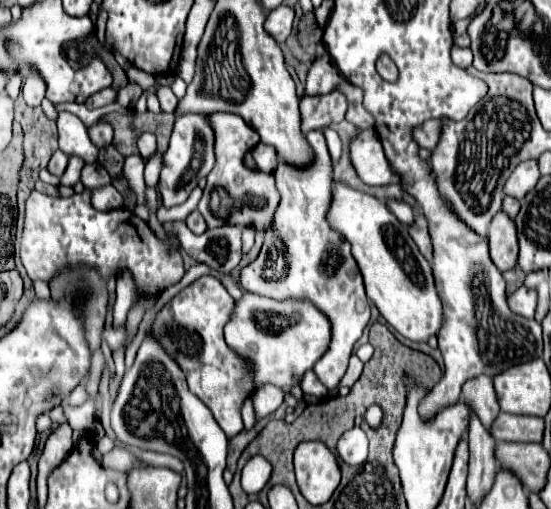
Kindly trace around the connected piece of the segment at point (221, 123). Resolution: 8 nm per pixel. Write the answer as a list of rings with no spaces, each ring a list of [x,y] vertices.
[[[211,113],[207,115],[207,121],[211,121],[211,129],[215,129],[215,167],[213,171],[207,175],[207,185],[203,189],[203,197],[197,205],[197,211],[203,215],[207,227],[219,227],[219,225],[251,225],[255,223],[257,229],[267,229],[267,225],[271,225],[271,217],[275,213],[275,205],[279,203],[279,193],[275,189],[275,179],[271,173],[263,173],[263,171],[251,171],[243,165],[243,157],[245,153],[255,147],[259,143],[259,135],[255,133],[255,129],[251,129],[243,117],[235,115],[235,113]]]

